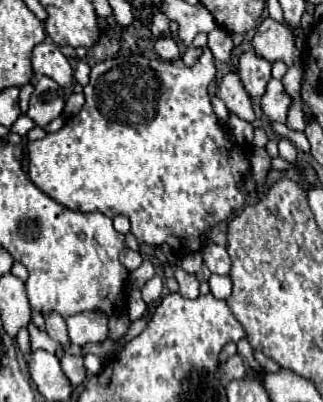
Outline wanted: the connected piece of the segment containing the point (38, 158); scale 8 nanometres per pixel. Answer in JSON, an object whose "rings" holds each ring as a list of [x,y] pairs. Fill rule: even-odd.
{"rings":[[[208,46],[203,47],[200,60],[192,66],[180,66],[174,62],[162,62],[162,60],[150,60],[146,56],[128,56],[128,58],[114,58],[114,60],[106,60],[100,62],[92,68],[90,72],[90,82],[84,86],[84,106],[82,110],[68,120],[58,132],[48,132],[42,140],[30,142],[26,146],[28,152],[28,176],[30,180],[50,198],[54,198],[56,202],[64,204],[66,208],[72,210],[80,210],[80,212],[96,212],[100,210],[106,216],[116,216],[116,214],[124,214],[128,216],[130,224],[132,224],[132,234],[138,238],[138,242],[146,242],[152,246],[160,246],[164,242],[168,242],[172,246],[172,250],[178,256],[186,256],[190,252],[198,252],[200,244],[206,240],[206,234],[212,226],[216,226],[218,222],[226,220],[230,214],[242,210],[242,206],[246,204],[246,192],[242,190],[242,176],[248,174],[248,148],[242,146],[234,146],[234,142],[230,140],[228,132],[224,126],[220,126],[216,122],[216,114],[212,110],[210,104],[210,96],[208,96],[208,84],[214,80],[216,76],[216,64],[214,64],[214,56],[210,52]]]}

